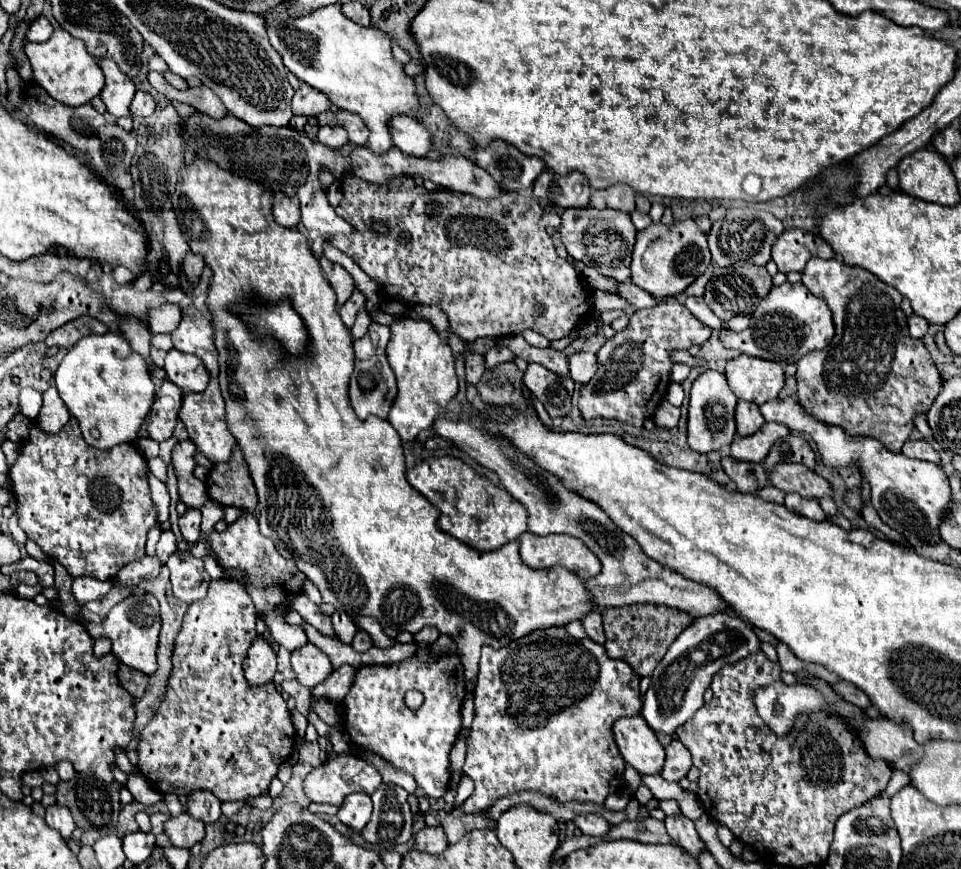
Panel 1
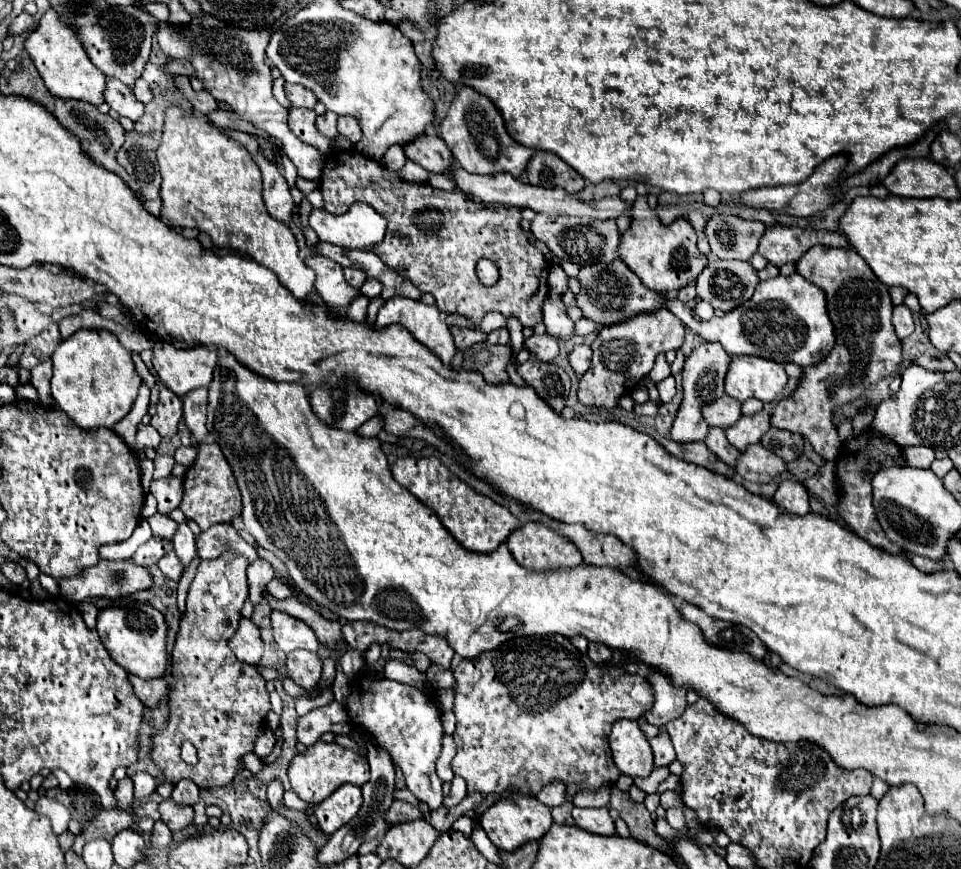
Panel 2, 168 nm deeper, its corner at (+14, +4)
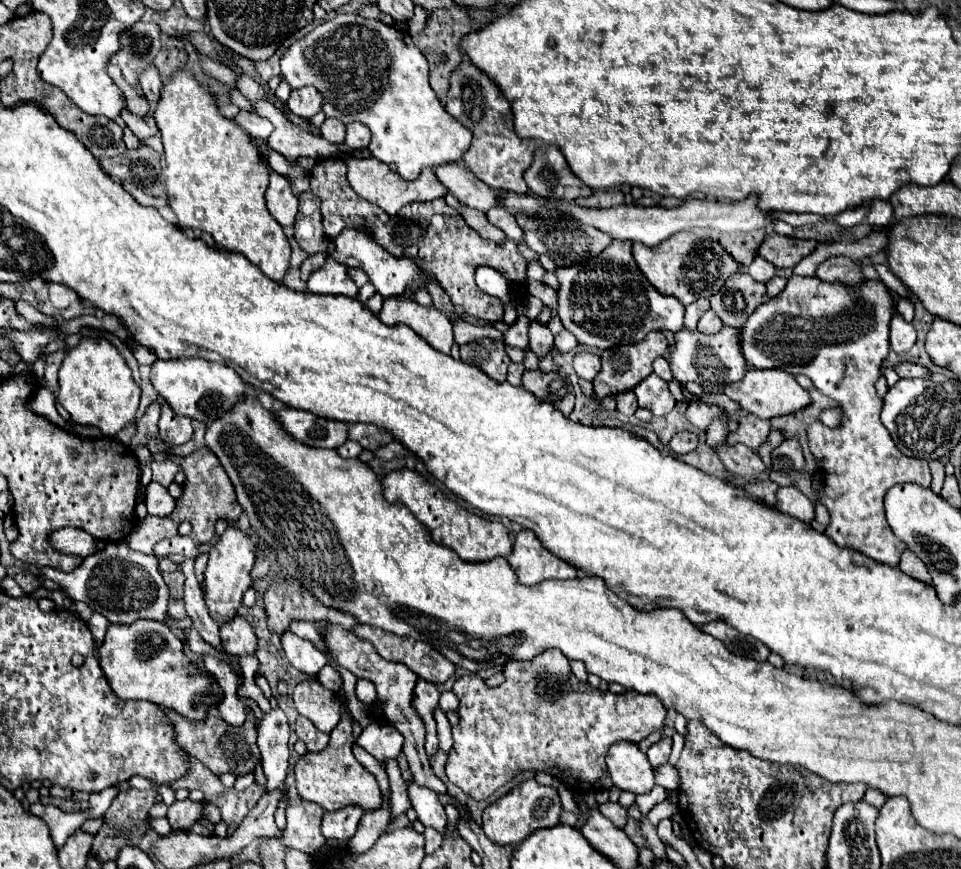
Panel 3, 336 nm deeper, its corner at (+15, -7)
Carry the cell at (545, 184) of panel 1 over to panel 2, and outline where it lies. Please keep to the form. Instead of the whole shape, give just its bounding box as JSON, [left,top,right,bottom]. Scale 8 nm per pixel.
[525,151,585,193]

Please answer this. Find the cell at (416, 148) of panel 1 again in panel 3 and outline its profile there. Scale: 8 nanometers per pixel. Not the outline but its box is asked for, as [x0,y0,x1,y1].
[434,162,498,212]

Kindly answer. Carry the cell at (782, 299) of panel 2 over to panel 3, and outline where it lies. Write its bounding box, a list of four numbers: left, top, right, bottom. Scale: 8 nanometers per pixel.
[740,276,932,566]

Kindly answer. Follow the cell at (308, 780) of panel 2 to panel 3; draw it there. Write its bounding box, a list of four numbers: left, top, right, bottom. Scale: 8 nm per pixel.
[294,696,382,810]

